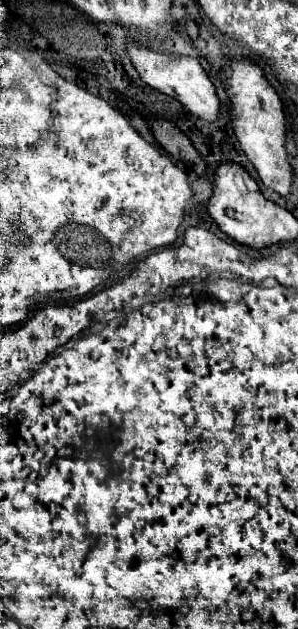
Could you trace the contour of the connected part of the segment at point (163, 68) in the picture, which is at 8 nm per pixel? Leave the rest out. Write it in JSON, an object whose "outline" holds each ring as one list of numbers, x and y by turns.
{"outline":[[135,44,127,46,127,52,137,68,137,72,141,74,143,82,147,82,149,86,153,86,155,90,179,100,193,116,205,120,205,122,215,122,219,118,219,110,221,110,221,102,217,98,215,86,209,80,209,76,205,74,205,70,201,68,201,64,195,58,189,56,171,56,171,54,157,54,145,48,139,48]]}

